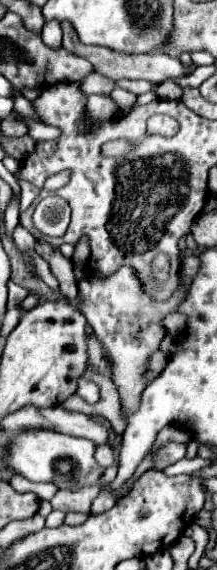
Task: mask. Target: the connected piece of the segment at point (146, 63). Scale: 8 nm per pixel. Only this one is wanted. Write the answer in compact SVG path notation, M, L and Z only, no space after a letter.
M69 22L61 24L63 28L63 48L73 52L75 56L81 56L85 60L89 60L93 64L93 72L101 72L101 76L109 76L111 80L121 80L121 78L145 78L153 84L159 84L167 78L177 78L177 76L185 76L191 70L185 70L179 62L179 58L171 58L165 52L149 52L149 54L123 54L123 52L113 52L109 48L103 46L85 46L77 40L75 30L71 28Z

